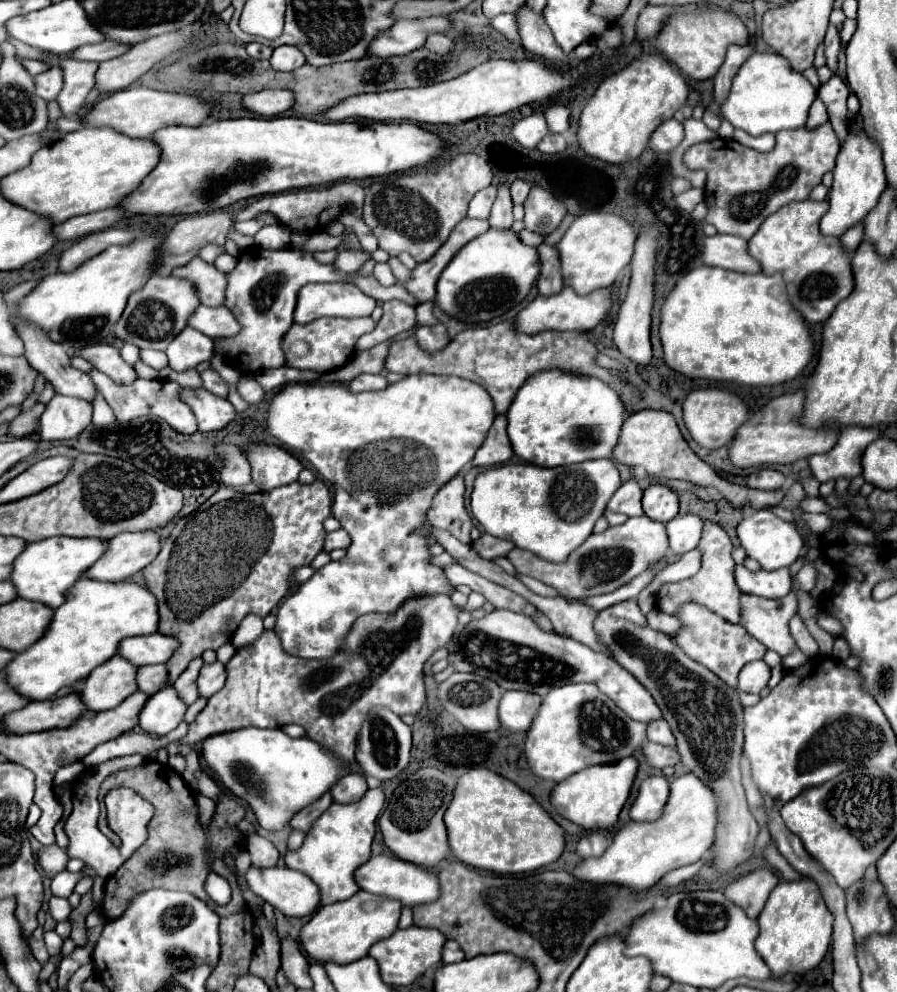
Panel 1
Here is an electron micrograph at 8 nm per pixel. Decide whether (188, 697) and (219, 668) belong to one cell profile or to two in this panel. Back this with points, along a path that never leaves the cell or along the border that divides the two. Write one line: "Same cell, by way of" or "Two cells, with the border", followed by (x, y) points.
Two cells, with the border (200, 696), (197, 689), (197, 679), (200, 670), (204, 667), (204, 664)

